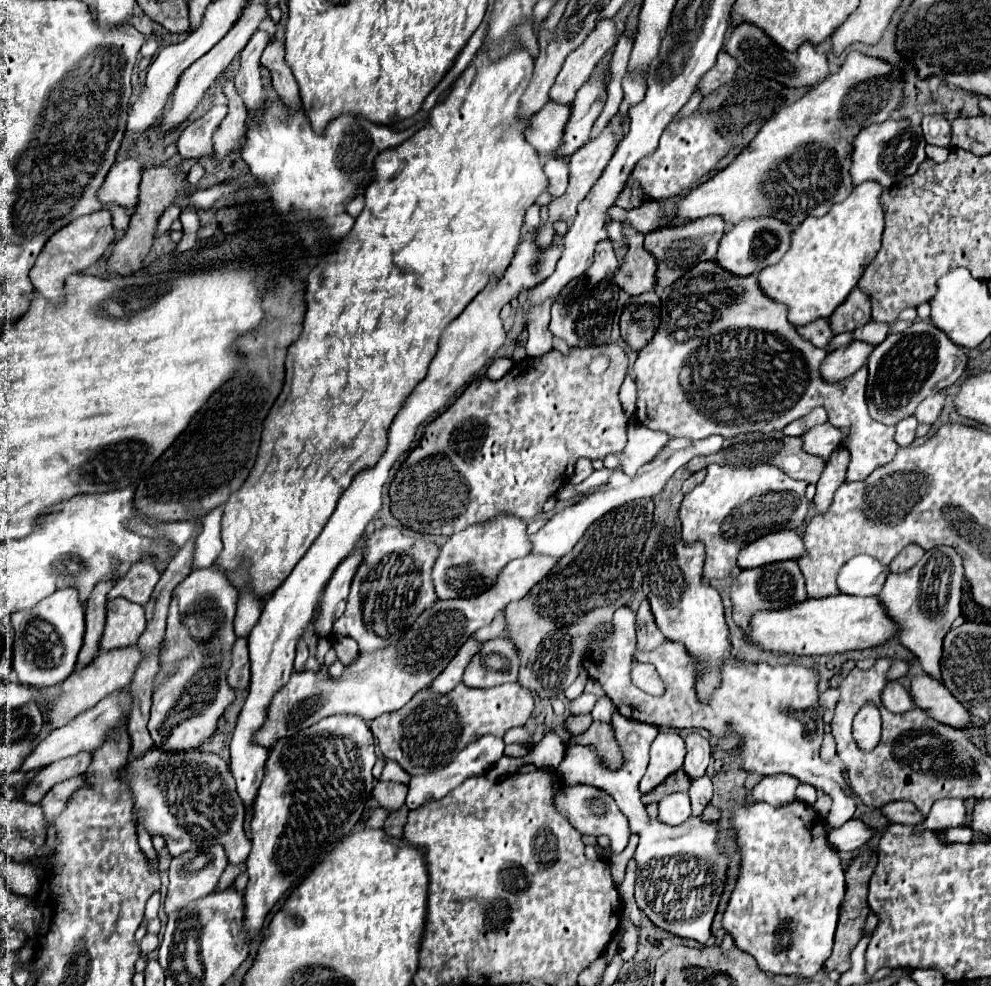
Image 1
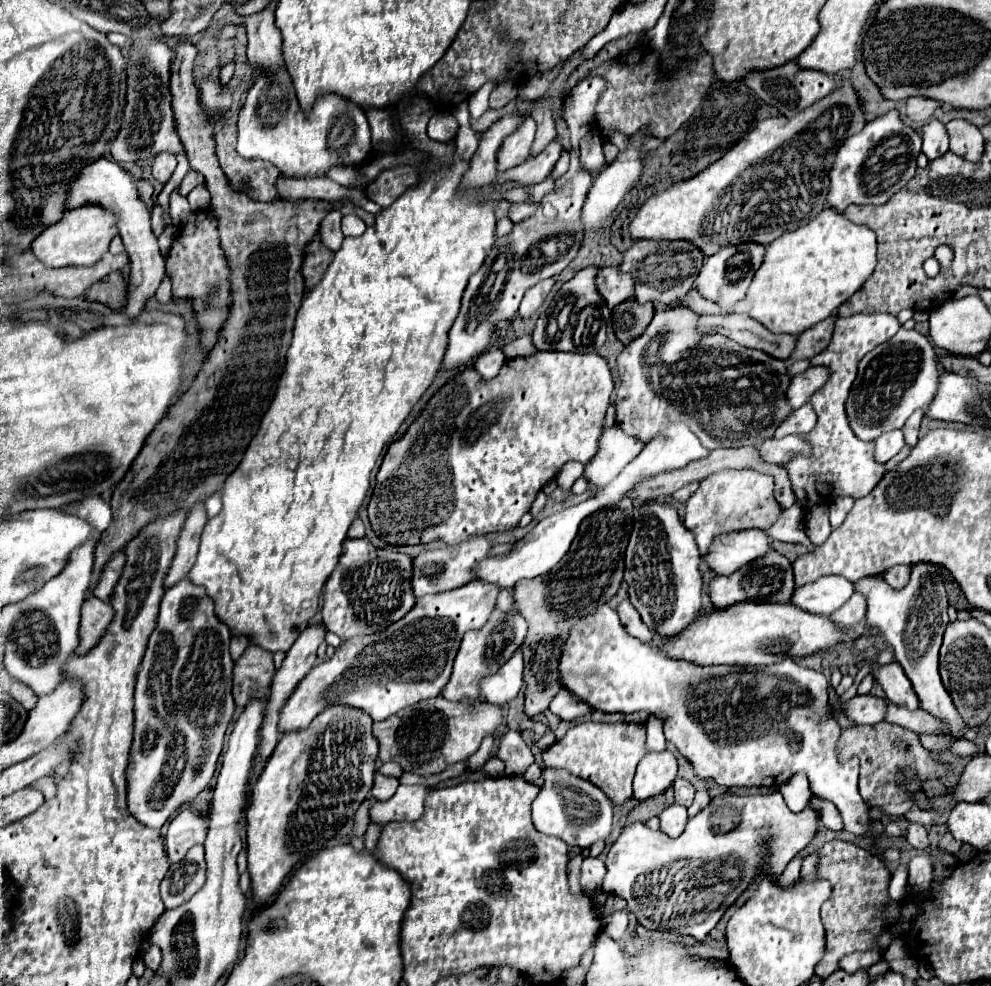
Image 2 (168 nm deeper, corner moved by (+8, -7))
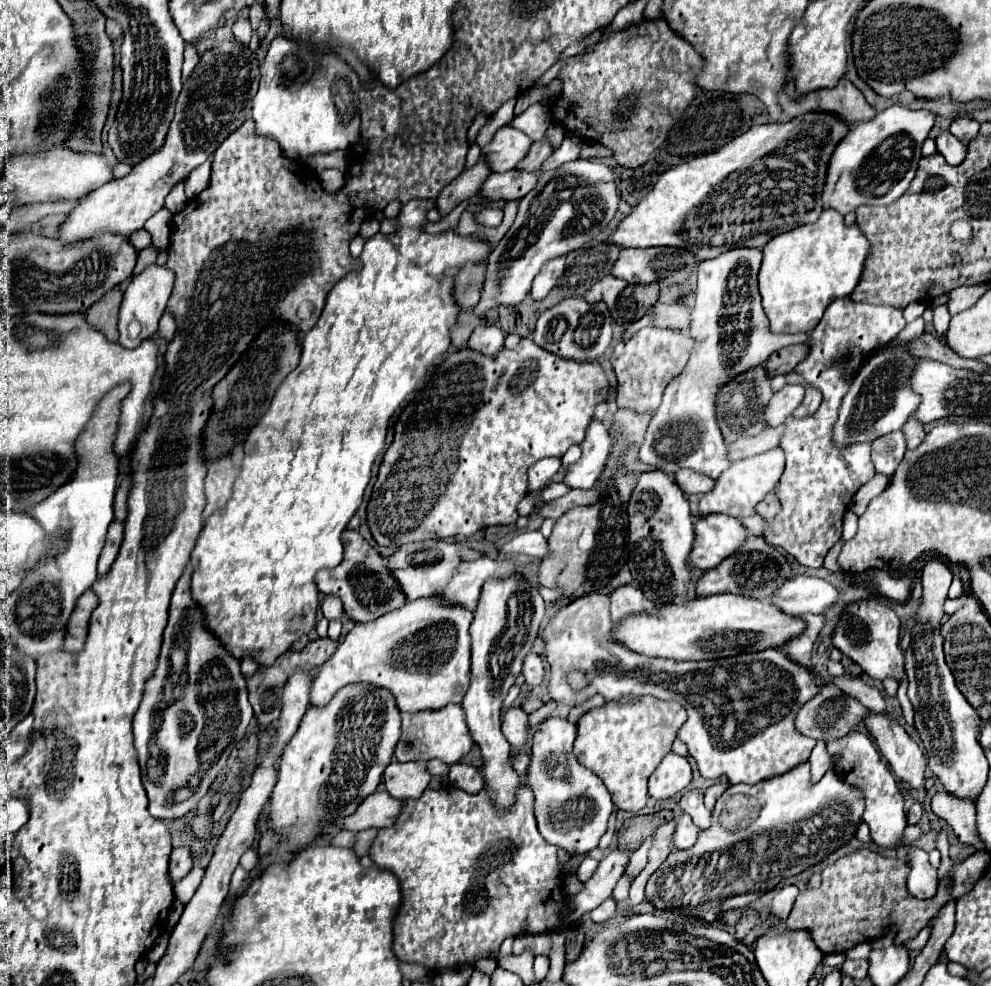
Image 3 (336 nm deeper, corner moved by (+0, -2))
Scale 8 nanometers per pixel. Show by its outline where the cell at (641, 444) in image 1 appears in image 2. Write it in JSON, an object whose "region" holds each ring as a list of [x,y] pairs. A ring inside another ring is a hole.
{"region":[[[620,428],[602,430],[602,440],[598,440],[598,452],[594,460],[584,466],[584,478],[592,486],[604,486],[620,474],[620,470],[640,454],[644,442],[626,436]]]}

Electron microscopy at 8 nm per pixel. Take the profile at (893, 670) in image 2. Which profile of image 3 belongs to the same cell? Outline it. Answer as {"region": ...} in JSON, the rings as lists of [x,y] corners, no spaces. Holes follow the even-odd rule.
{"region":[[[862,601],[850,605],[840,615],[834,633],[834,645],[852,661],[856,661],[864,669],[864,673],[868,673],[872,679],[892,677],[900,683],[900,679],[904,677],[904,653],[898,647],[898,633],[900,621],[890,607],[884,607],[876,601]]]}

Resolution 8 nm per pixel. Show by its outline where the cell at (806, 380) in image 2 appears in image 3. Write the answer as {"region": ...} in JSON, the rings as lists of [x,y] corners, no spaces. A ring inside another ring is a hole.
{"region":[[[800,383],[784,385],[780,391],[776,391],[764,411],[768,425],[770,427],[782,425],[786,421],[786,417],[790,417],[792,411],[802,403],[804,393],[806,393],[806,387],[802,387]]]}

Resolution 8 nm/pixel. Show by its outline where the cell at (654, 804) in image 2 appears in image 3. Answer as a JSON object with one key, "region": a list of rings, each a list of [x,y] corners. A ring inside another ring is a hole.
{"region":[[[662,809],[654,815],[634,815],[634,817],[626,819],[618,831],[620,847],[626,845],[628,849],[638,849],[642,839],[646,839],[656,827],[668,823],[672,817],[674,817],[674,811]]]}

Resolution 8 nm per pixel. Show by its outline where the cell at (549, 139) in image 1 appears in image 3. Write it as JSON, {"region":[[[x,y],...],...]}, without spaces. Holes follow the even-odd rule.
{"region":[[[504,125],[496,131],[494,139],[482,149],[486,155],[490,155],[490,165],[494,167],[496,173],[504,173],[514,169],[530,151],[532,139],[518,131],[512,125]]]}

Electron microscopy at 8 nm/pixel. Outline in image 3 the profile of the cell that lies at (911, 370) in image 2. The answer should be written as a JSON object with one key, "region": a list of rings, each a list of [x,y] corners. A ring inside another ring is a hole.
{"region":[[[918,317],[916,321],[908,323],[904,331],[890,341],[882,351],[876,351],[872,357],[868,357],[854,379],[854,385],[842,399],[840,415],[834,425],[834,441],[844,447],[846,443],[858,443],[858,441],[874,441],[880,435],[892,433],[896,429],[902,429],[906,419],[918,409],[920,395],[910,385],[910,375],[916,367],[916,357],[910,353],[910,343],[918,339],[924,333],[924,321]]]}

